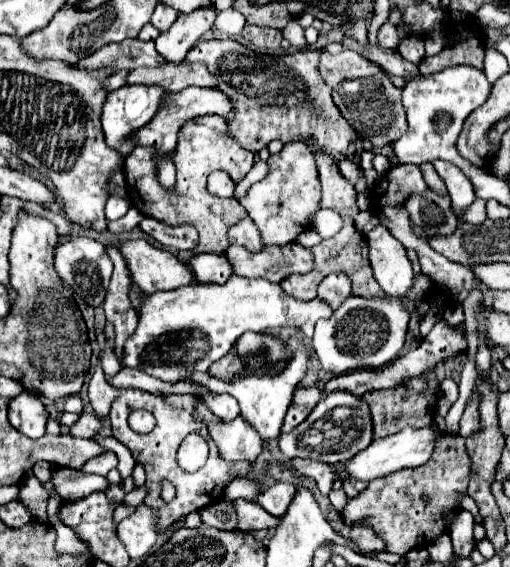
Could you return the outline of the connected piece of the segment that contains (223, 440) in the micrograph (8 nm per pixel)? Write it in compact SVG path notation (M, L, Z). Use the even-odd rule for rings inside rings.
M234 418L232 422L222 422L222 426L210 426L210 434L212 438L216 440L222 457L228 461L248 460L254 462L258 454L262 452L262 440L260 440L260 434L242 418Z

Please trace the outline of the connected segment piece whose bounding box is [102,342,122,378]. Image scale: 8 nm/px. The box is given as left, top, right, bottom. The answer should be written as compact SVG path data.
M106 342L104 358L102 358L102 368L104 368L104 374L106 374L106 378L114 376L114 374L116 374L116 372L122 368L122 364L116 360L116 354L114 354L114 352L110 352L110 348L108 348L108 342Z

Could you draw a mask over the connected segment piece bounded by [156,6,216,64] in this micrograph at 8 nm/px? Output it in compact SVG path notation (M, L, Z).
M200 8L200 12L192 12L190 16L178 16L178 20L170 26L168 32L156 38L156 50L170 64L184 62L188 50L198 42L204 32L212 28L212 20L216 18L216 8Z

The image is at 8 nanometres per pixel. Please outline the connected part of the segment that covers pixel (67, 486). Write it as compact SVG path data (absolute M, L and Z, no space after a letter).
M60 468L60 470L56 470L56 476L60 476L60 482L52 482L52 484L62 500L80 500L84 496L90 496L96 490L100 490L100 492L106 490L104 476L84 474L80 470L72 470L72 468Z

